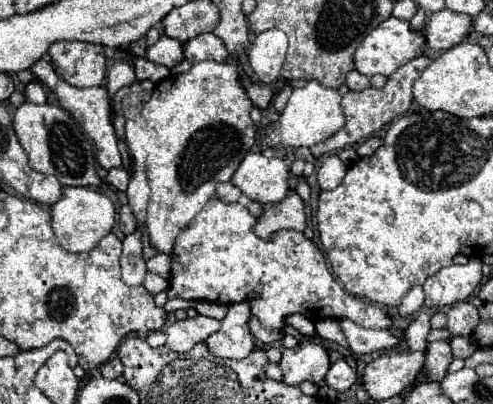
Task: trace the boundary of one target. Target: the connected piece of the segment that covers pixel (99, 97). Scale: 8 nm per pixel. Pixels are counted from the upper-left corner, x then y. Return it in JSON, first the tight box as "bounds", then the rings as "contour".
{"bounds":[31,59,123,169],"contour":[[[39,59],[33,67],[31,67],[33,75],[43,81],[45,85],[49,85],[53,89],[53,93],[57,95],[57,99],[61,101],[61,105],[83,125],[83,129],[87,131],[87,135],[95,141],[95,147],[97,147],[97,159],[99,163],[105,167],[105,169],[113,169],[113,167],[123,167],[123,159],[121,159],[121,151],[119,151],[119,139],[115,135],[115,129],[113,129],[113,123],[111,123],[111,109],[109,109],[109,95],[107,95],[107,89],[105,87],[85,87],[85,89],[79,89],[79,87],[73,87],[65,81],[61,81],[51,63],[47,63],[45,59]]]}

